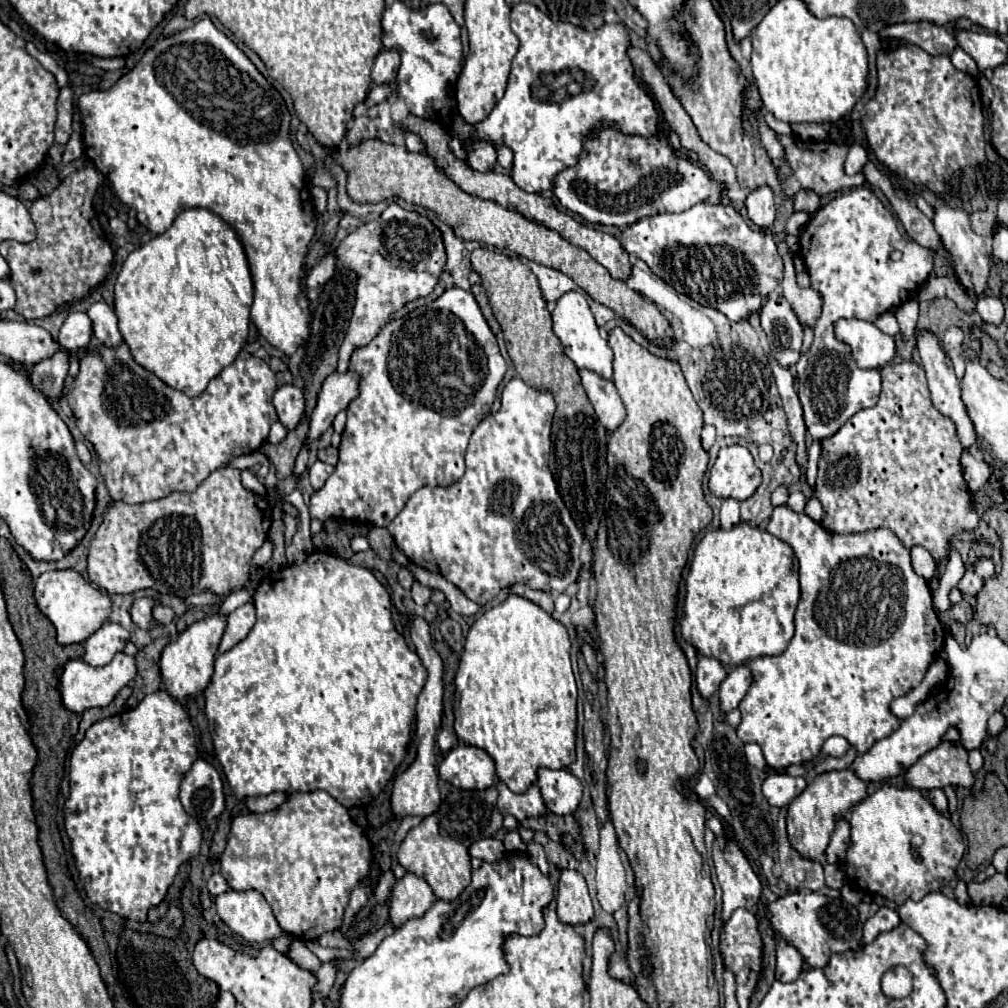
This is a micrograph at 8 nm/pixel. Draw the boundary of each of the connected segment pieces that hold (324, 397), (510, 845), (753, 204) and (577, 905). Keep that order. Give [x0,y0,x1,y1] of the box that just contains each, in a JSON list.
[[295,371,361,477],[503,830,527,854],[747,187,777,229],[557,871,593,925]]

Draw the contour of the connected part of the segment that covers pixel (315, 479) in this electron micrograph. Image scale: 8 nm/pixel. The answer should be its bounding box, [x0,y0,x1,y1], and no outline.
[309,461,333,491]

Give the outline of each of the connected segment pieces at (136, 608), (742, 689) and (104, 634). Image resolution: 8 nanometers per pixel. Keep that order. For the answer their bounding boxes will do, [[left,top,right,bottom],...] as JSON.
[[131,597,155,629],[719,665,753,713],[83,621,129,665]]

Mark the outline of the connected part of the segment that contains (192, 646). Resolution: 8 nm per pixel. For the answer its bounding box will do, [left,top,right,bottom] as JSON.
[159,609,227,701]

